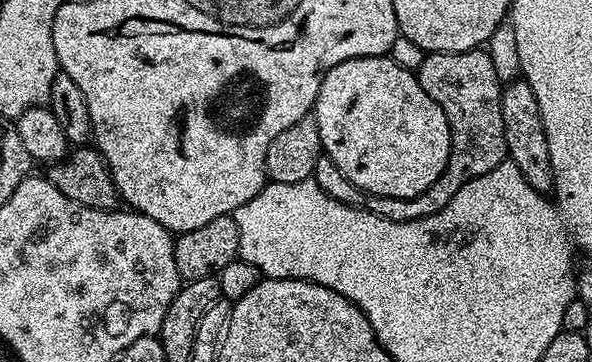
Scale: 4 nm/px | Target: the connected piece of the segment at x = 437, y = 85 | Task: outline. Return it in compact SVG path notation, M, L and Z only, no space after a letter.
M485 49L456 52L455 54L427 53L426 59L416 72L420 88L440 104L444 116L450 125L450 159L444 172L418 198L381 198L375 194L365 194L332 160L328 157L318 159L314 169L314 182L328 192L337 202L370 210L376 216L384 216L388 220L407 222L424 216L432 216L432 212L440 212L468 180L476 176L484 176L484 172L492 172L492 168L507 161L506 141L504 140L504 116L500 112L502 103L502 79L496 76L496 68L492 68L492 60Z

